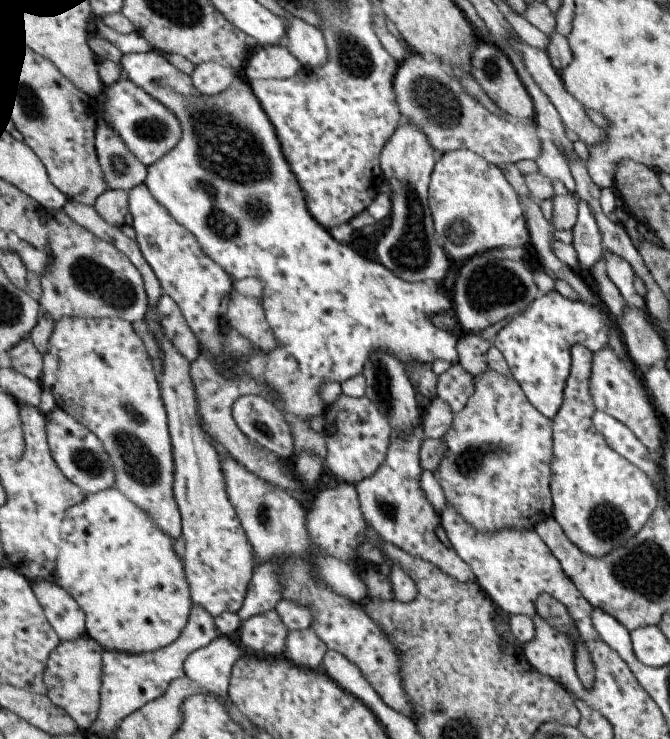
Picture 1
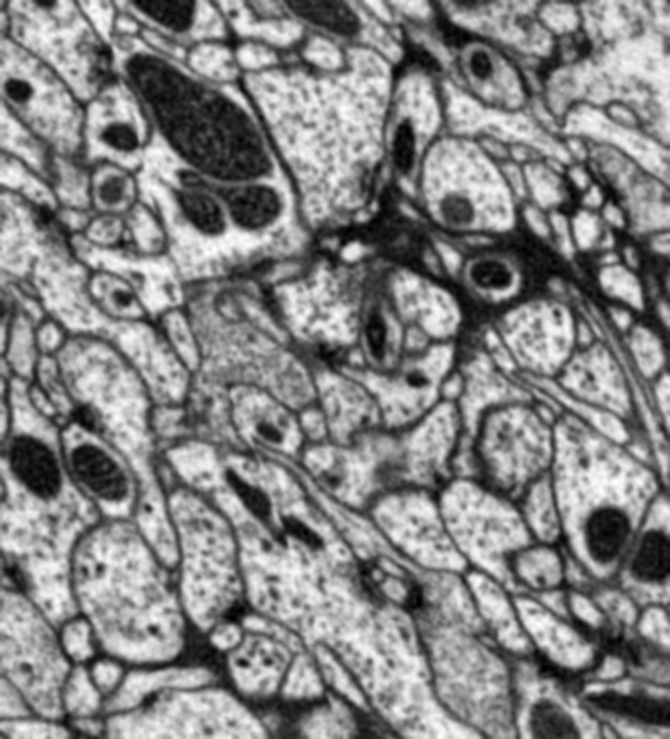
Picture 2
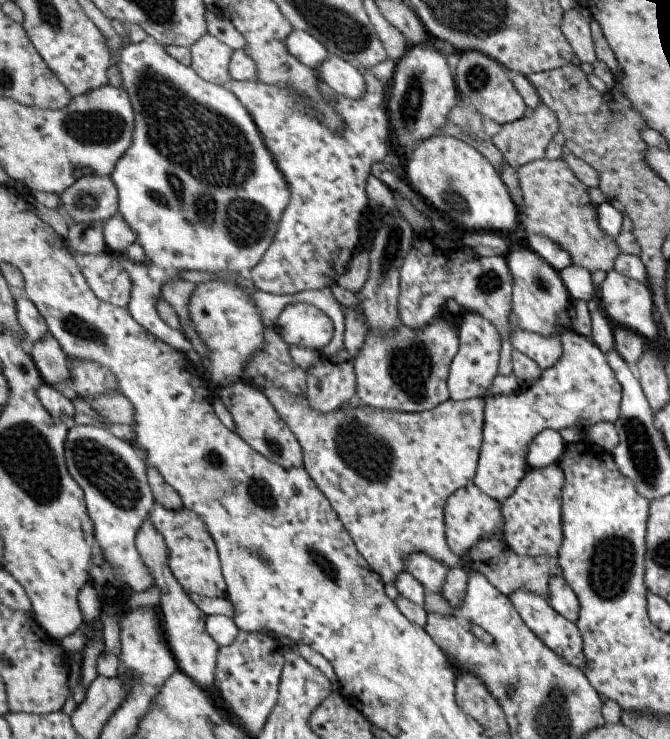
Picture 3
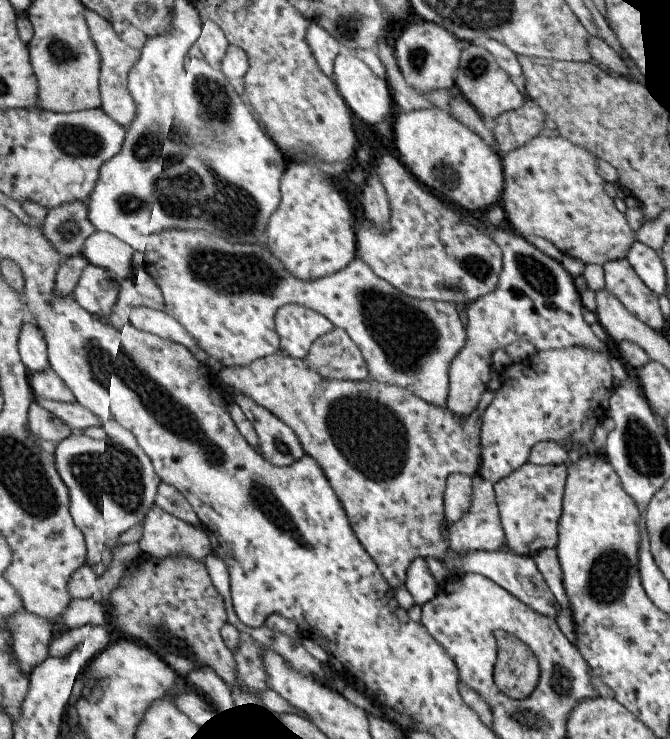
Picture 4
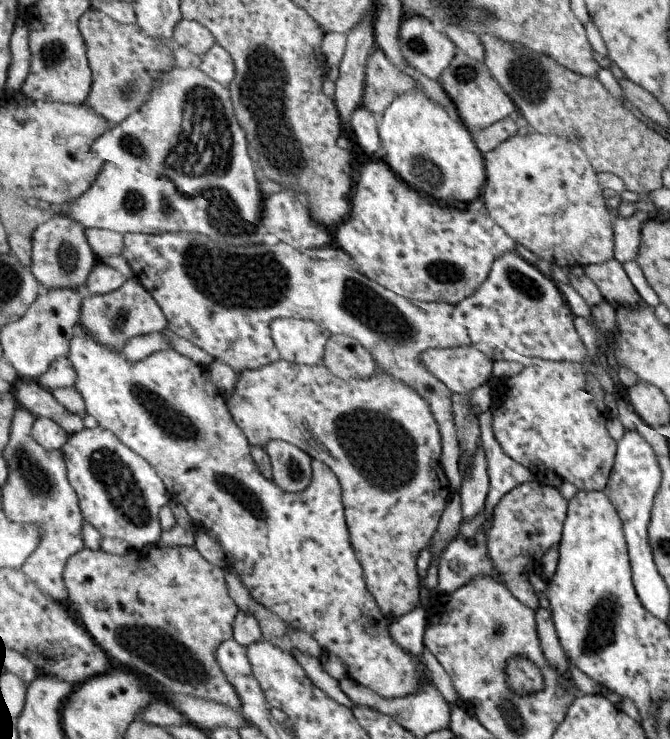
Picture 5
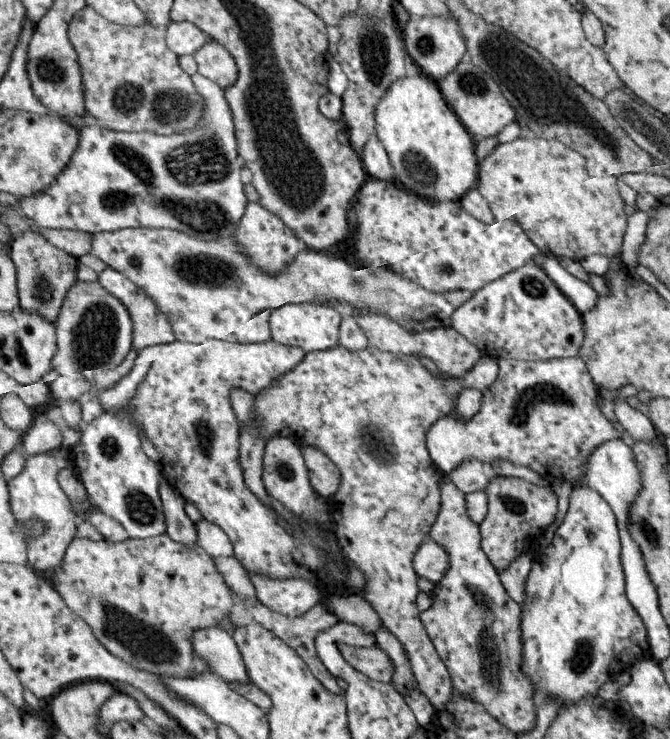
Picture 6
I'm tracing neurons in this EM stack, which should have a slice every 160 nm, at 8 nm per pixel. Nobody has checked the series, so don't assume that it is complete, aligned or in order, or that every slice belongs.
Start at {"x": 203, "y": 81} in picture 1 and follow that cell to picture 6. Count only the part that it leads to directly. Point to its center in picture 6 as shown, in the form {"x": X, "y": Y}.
{"x": 187, "y": 40}

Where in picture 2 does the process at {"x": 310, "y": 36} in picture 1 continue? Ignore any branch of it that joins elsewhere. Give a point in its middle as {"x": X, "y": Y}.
{"x": 319, "y": 50}

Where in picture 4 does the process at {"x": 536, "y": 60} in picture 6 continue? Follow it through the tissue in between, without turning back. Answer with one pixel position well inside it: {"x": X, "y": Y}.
{"x": 619, "y": 120}

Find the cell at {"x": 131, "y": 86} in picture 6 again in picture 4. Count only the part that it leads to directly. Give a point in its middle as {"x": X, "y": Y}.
{"x": 118, "y": 59}

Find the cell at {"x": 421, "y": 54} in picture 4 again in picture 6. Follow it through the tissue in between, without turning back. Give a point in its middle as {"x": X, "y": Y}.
{"x": 437, "y": 46}

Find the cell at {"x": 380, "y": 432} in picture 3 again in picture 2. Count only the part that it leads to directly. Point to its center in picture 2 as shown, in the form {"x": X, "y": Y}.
{"x": 423, "y": 457}

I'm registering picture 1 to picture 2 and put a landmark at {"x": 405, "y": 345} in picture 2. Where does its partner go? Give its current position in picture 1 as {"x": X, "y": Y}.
{"x": 407, "y": 353}

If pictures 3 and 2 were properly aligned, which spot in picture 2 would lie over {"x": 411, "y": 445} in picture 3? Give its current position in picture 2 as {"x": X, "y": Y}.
{"x": 409, "y": 437}

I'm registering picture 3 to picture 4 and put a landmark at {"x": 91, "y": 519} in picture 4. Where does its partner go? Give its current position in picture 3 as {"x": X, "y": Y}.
{"x": 93, "y": 509}

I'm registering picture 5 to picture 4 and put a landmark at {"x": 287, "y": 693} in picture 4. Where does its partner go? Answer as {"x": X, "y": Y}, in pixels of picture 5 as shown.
{"x": 294, "y": 707}

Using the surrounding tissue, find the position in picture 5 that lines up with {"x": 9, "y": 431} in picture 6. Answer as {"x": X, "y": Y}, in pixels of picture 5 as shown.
{"x": 9, "y": 438}

